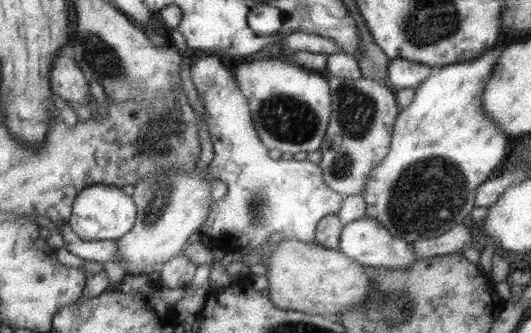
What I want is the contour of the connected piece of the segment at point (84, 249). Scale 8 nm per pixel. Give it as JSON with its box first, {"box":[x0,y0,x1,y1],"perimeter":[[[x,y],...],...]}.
{"box":[61,224,127,268],"perimeter":[[[61,224],[61,237],[63,238],[63,247],[78,256],[82,260],[91,260],[92,262],[106,262],[106,260],[115,260],[122,264],[123,268],[127,264],[117,255],[116,245],[114,240],[82,240],[76,233],[67,225]]]}

